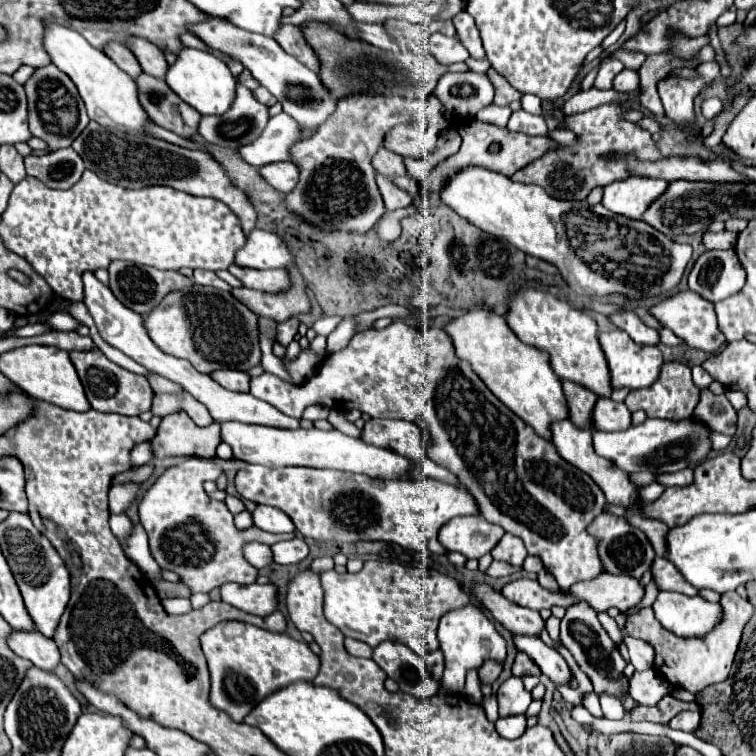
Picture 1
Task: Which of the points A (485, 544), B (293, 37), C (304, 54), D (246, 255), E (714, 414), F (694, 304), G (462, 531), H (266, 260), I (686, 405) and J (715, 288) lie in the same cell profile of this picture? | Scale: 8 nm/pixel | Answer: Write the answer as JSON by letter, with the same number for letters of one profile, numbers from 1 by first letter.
{"A":1,"B":2,"C":2,"D":3,"E":4,"F":5,"G":1,"H":3,"I":6,"J":7}

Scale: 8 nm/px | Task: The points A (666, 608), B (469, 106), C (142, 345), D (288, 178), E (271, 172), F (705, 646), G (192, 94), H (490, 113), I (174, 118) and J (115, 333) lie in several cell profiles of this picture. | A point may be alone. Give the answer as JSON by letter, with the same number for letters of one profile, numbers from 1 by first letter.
{"A":1,"B":2,"C":3,"D":4,"E":4,"F":5,"G":6,"H":7,"I":8,"J":3}

